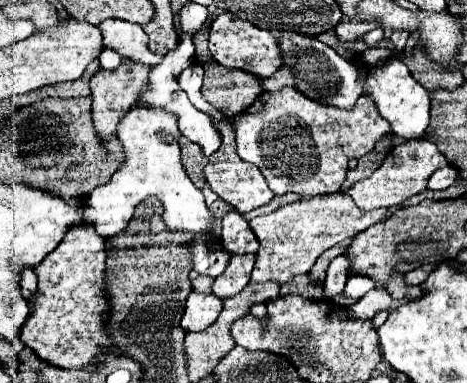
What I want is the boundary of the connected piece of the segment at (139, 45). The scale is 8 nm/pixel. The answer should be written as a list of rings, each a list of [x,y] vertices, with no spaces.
[[[108,19],[100,25],[100,31],[104,33],[104,45],[124,59],[146,65],[158,65],[164,59],[162,53],[148,49],[148,35],[136,23]]]

